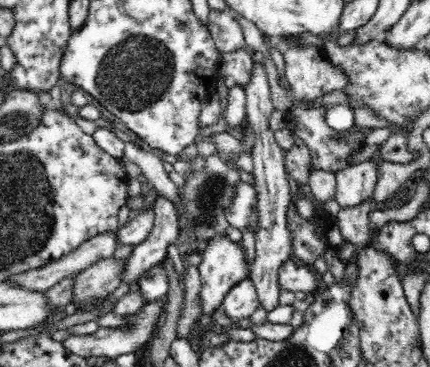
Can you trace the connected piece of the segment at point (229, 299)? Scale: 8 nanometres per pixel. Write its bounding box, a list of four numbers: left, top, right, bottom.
[221,278,259,322]

